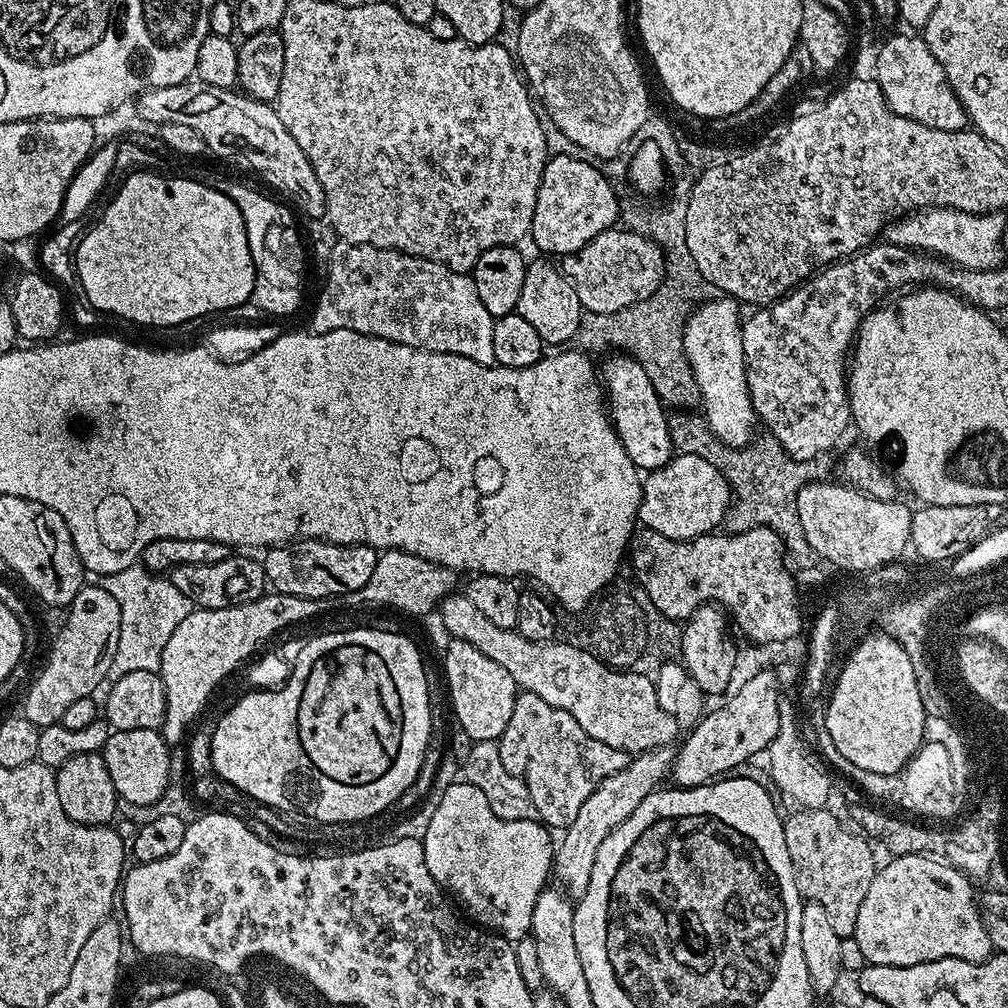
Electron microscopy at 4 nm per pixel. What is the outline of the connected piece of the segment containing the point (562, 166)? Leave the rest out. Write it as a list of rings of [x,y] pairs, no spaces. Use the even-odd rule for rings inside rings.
[[[576,154],[551,157],[538,186],[538,202],[534,206],[530,240],[544,251],[541,253],[557,256],[556,258],[582,250],[582,246],[586,246],[590,238],[613,227],[622,205],[620,200],[616,201],[616,192],[612,189],[611,182],[595,168],[597,165],[579,158],[584,159]]]

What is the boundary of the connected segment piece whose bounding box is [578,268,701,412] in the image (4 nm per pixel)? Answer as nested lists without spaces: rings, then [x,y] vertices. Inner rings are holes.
[[[672,268],[672,276],[665,272],[664,281],[668,288],[664,288],[664,292],[657,290],[660,296],[640,300],[614,314],[587,313],[580,321],[578,344],[592,354],[596,354],[599,348],[612,348],[608,350],[619,350],[633,356],[646,372],[646,378],[650,378],[663,404],[678,412],[690,412],[701,403],[701,399],[684,349],[684,330],[685,321],[694,308],[692,299],[698,292],[692,285],[692,276],[688,276],[684,268]],[[660,328],[669,328],[672,337],[664,336]]]

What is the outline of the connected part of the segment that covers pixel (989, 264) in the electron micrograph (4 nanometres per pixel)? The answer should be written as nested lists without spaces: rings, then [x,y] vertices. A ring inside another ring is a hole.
[[[926,208],[917,210],[886,229],[886,240],[904,248],[923,250],[961,268],[986,272],[1001,267],[1000,243],[1004,240],[1004,220],[1000,212],[964,212],[961,208]]]

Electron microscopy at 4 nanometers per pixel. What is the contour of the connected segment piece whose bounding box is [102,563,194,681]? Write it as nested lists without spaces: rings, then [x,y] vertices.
[[[139,563],[130,565],[126,570],[118,570],[118,574],[103,577],[102,587],[110,594],[114,594],[114,598],[118,602],[118,610],[122,614],[118,650],[114,650],[114,662],[110,662],[108,680],[117,680],[122,678],[122,674],[130,674],[133,670],[159,672],[162,650],[166,646],[166,642],[170,642],[170,634],[174,634],[174,630],[178,630],[178,622],[182,622],[182,618],[186,618],[194,610],[190,598],[186,598],[186,594],[182,594],[182,590],[178,590],[178,586],[174,586],[171,579],[150,572]]]

